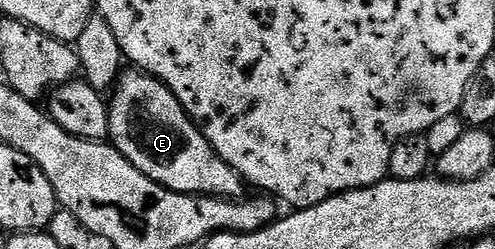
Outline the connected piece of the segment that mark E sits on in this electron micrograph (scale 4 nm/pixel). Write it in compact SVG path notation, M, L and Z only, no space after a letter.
M124 70L110 92L108 140L146 178L175 192L217 198L245 195L244 179L206 142L196 123L182 110L178 98L161 80L146 72Z

